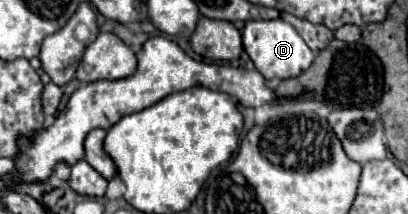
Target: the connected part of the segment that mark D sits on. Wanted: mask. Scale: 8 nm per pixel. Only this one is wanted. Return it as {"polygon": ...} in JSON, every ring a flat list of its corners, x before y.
{"polygon":[[282,19,246,21,246,27,242,29,242,45,244,45,244,51,248,53,248,57,252,59,254,67,264,75,264,79,296,77,296,75,304,73,314,61,314,53,304,43,304,39,298,35,298,31]]}

